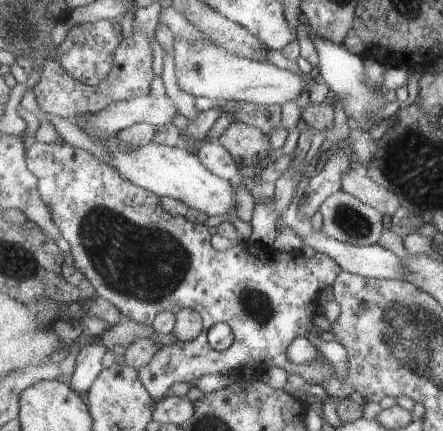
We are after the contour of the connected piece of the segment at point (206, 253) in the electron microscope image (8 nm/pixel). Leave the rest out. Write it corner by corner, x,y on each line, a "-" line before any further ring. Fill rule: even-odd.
35,141
27,149
27,163
38,177
40,194
70,246
76,268
90,279
97,294
112,302
124,318
152,325
163,312
178,314
184,308
197,310
203,316
204,330
196,340
178,340
170,346
162,346
150,364
139,368
144,386
156,402
167,399
168,390
178,382
191,383
201,376
217,373
243,376
246,368
252,370
255,379
261,378
269,368
280,368
288,375
298,374
310,384
320,385
325,380
323,358
296,364
288,358
287,352
298,336
305,343
310,336
320,338
319,333
324,332
314,326
314,316
318,315
317,306
323,291
333,286
343,271
334,258
318,252
306,258
299,252
279,252
274,247
244,240
236,241
226,251
218,251
212,246
212,234
203,223
171,215
160,204
164,198
125,179
120,170
100,162
98,156
69,144
-
220,321
227,324
234,335
232,345
222,352
208,344
208,330

